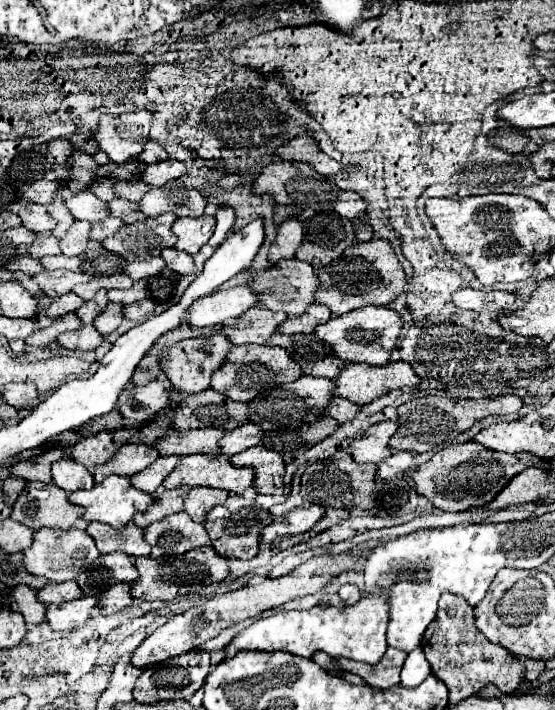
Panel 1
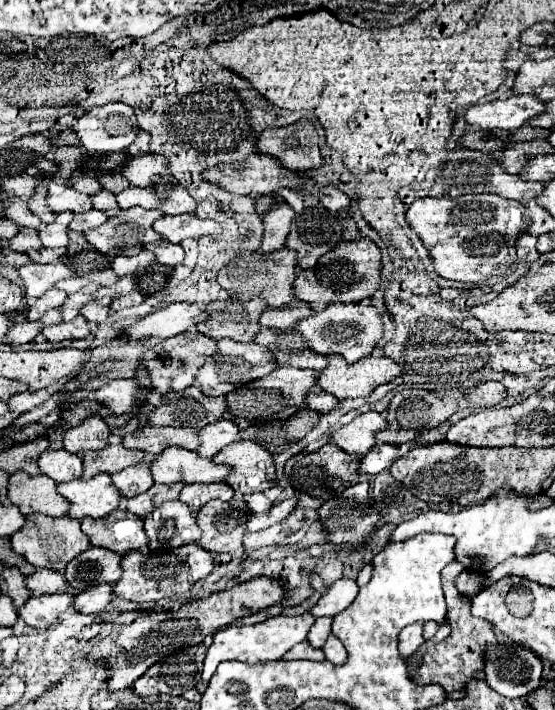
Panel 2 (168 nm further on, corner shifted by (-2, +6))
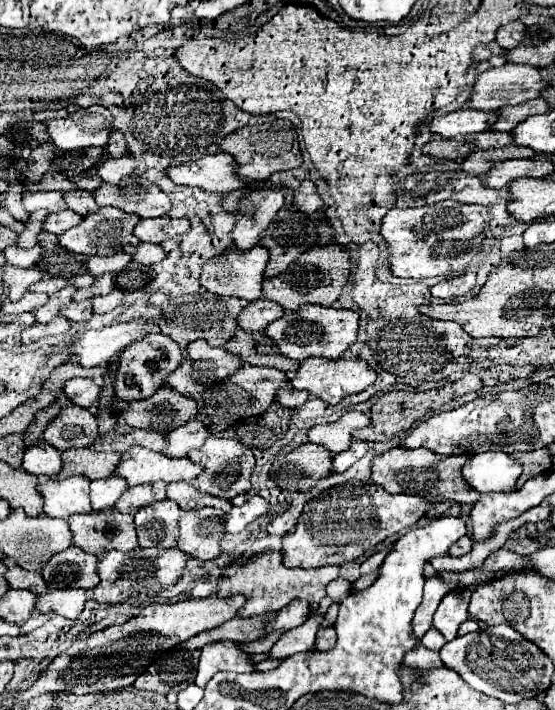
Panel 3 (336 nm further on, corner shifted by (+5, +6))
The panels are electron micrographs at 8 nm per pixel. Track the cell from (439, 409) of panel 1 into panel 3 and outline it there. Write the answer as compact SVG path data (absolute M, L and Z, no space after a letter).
M466 374L454 382L448 382L444 384L440 390L428 390L428 392L386 392L382 394L376 404L372 406L372 416L370 416L370 426L362 428L362 430L356 430L352 436L354 438L360 438L364 442L388 442L392 440L394 436L406 432L414 422L418 422L420 418L424 418L428 412L436 412L442 404L454 400L454 398L460 398L464 394L472 394L472 392L480 392L482 388L482 380L476 376L476 374Z

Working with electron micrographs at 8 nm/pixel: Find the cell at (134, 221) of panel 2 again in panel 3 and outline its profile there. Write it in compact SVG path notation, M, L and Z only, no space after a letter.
M104 206L104 208L98 208L98 212L94 212L94 214L86 214L78 226L60 234L58 240L60 240L60 246L66 248L70 254L108 256L108 254L116 254L118 250L122 250L124 244L138 246L140 240L132 234L132 226L136 226L138 220L140 218L136 218L136 214L124 214L122 210Z

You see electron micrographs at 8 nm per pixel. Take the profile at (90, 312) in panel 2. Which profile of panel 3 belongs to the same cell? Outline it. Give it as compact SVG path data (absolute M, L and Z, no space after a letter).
M90 300L70 302L60 308L60 314L64 314L70 322L86 322L92 316L92 304L90 304Z

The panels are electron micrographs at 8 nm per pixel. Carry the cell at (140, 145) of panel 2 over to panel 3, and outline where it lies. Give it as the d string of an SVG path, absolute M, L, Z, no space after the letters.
M112 130L112 132L108 134L108 144L104 146L104 150L106 150L112 158L120 158L120 156L128 154L128 150L126 150L126 140L124 140L122 132Z

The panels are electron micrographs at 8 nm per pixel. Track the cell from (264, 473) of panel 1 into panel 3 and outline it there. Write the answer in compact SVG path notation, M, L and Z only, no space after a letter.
M210 436L208 442L204 442L200 448L190 450L186 454L192 462L202 466L202 472L198 478L194 478L190 484L210 496L232 500L234 496L250 490L250 474L254 470L254 454L250 448L242 446L238 440L226 440L226 438L214 438Z

